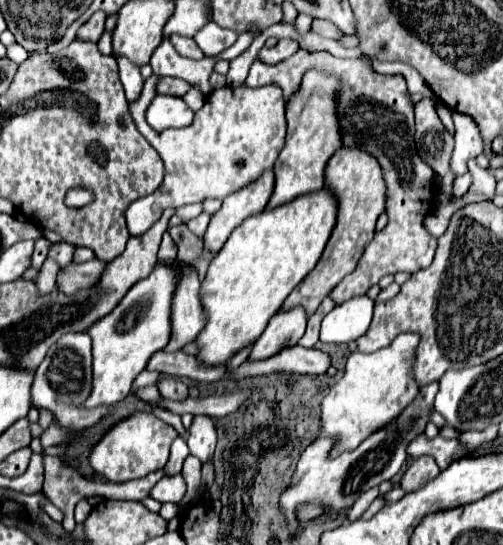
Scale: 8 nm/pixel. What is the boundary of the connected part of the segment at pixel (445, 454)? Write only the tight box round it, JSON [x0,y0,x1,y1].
[408,434,466,470]

